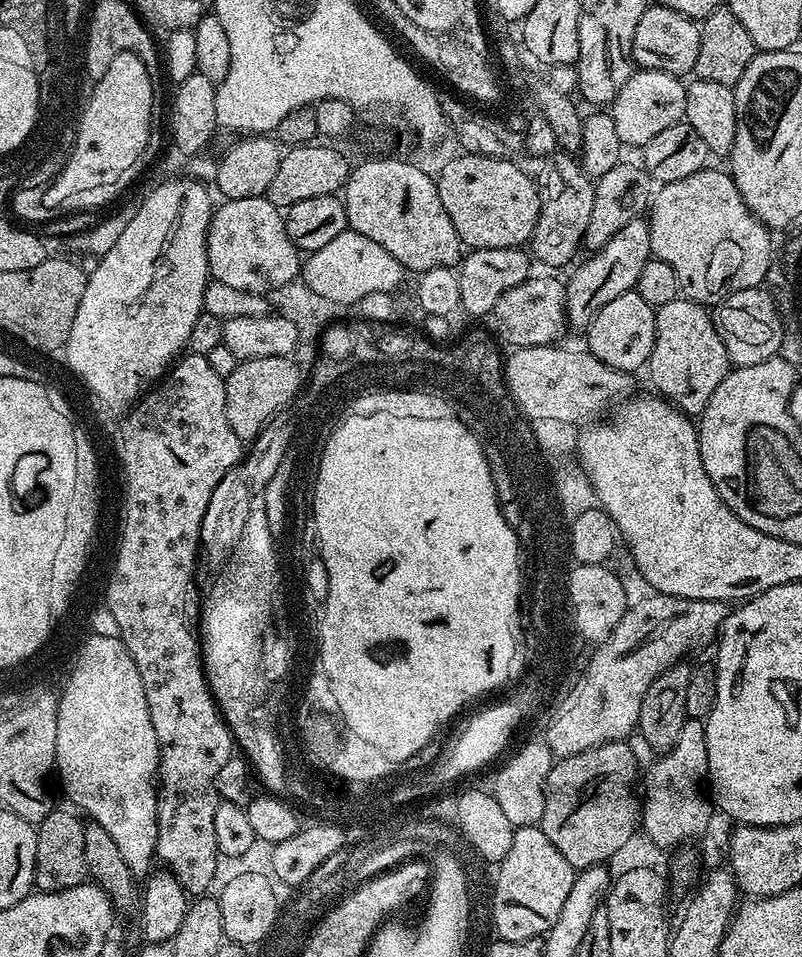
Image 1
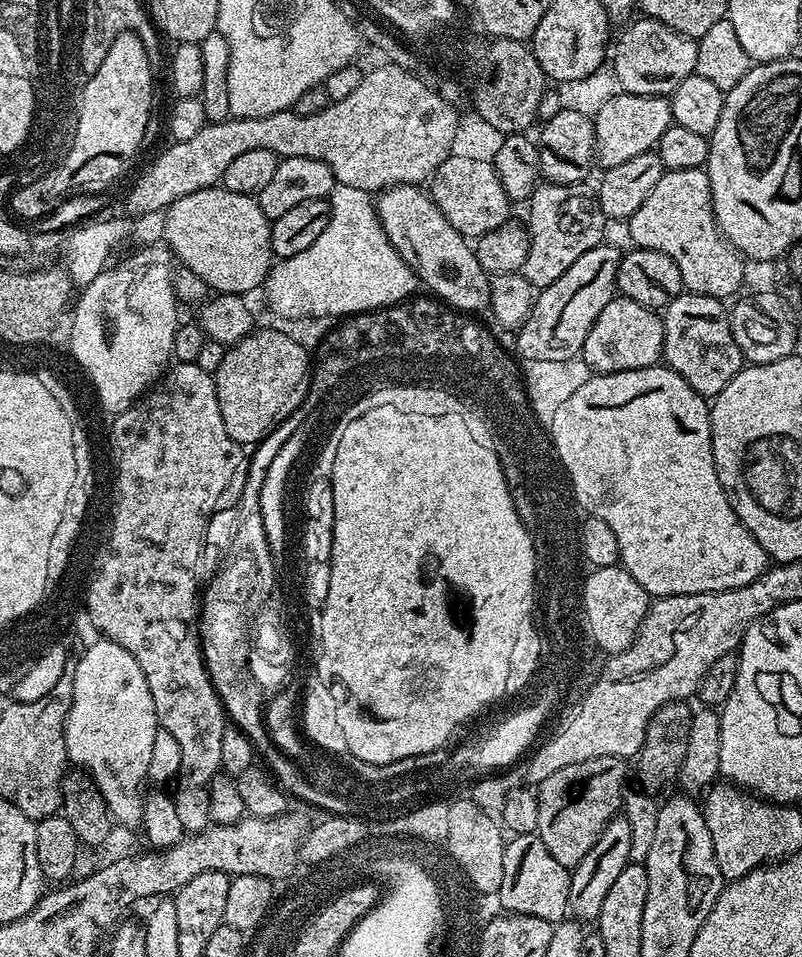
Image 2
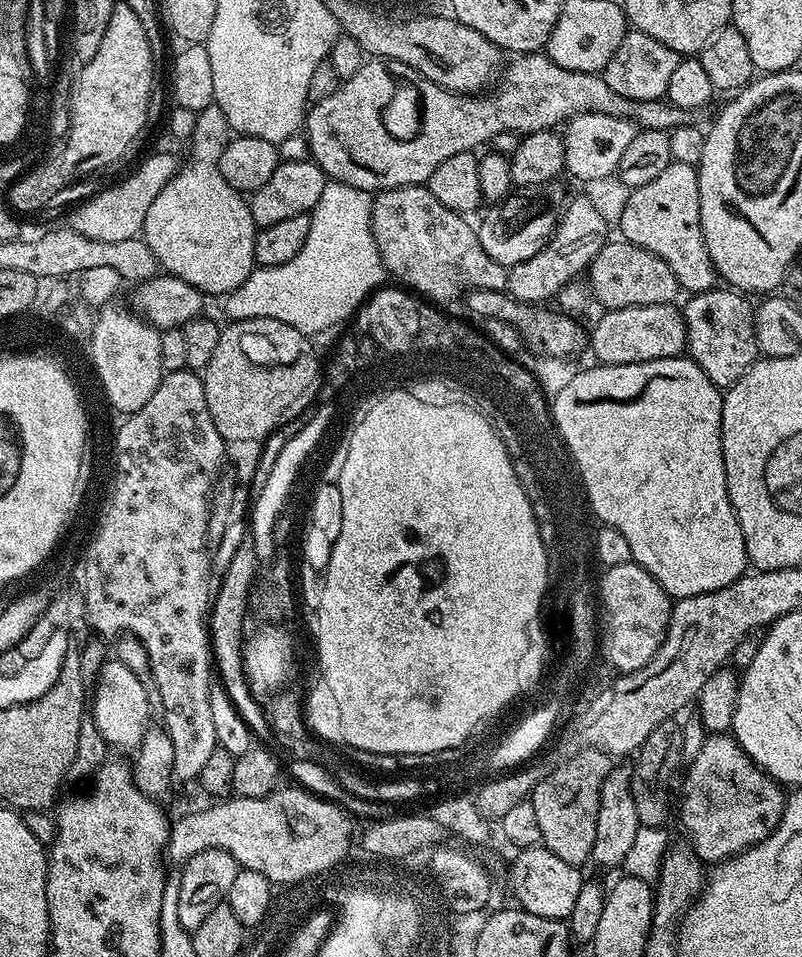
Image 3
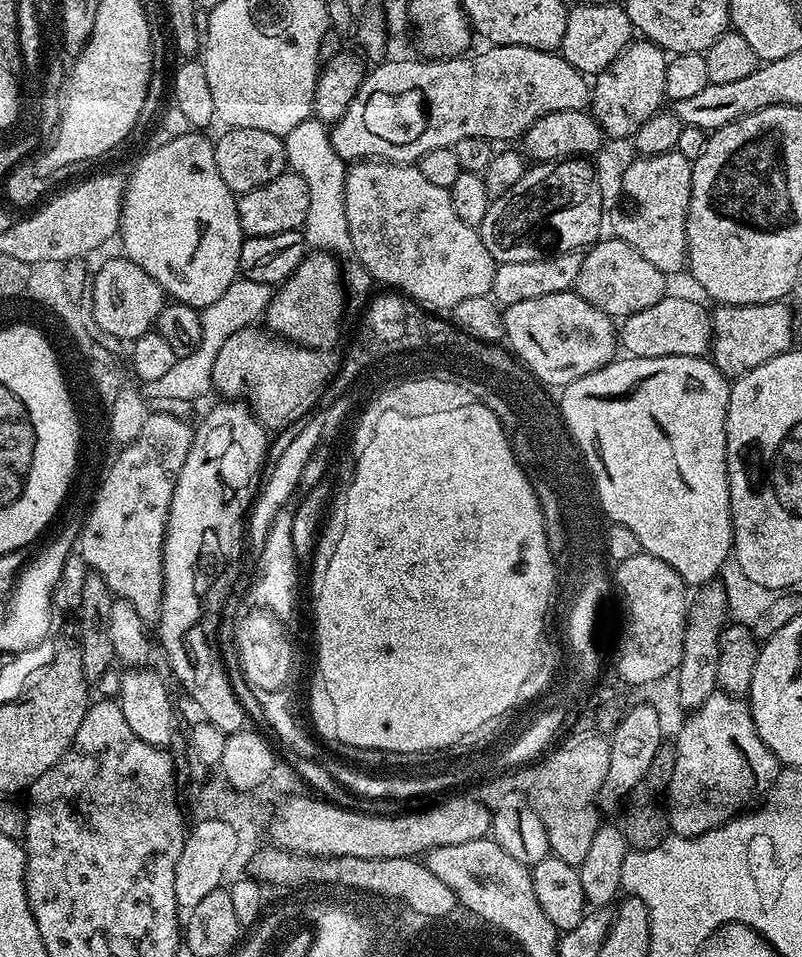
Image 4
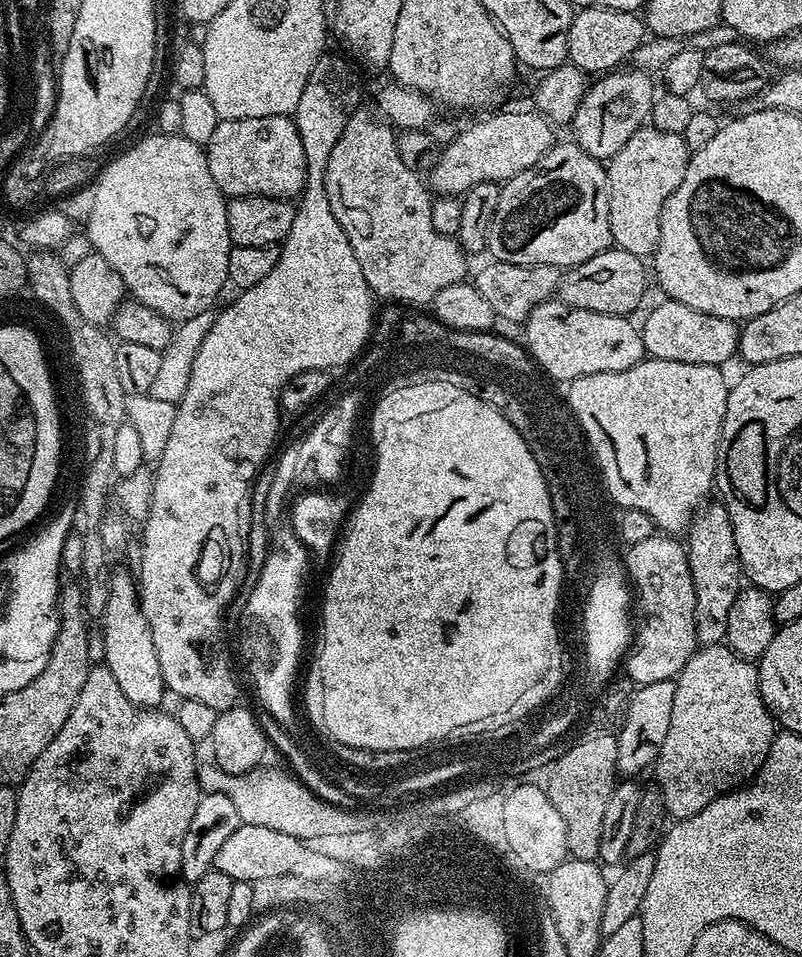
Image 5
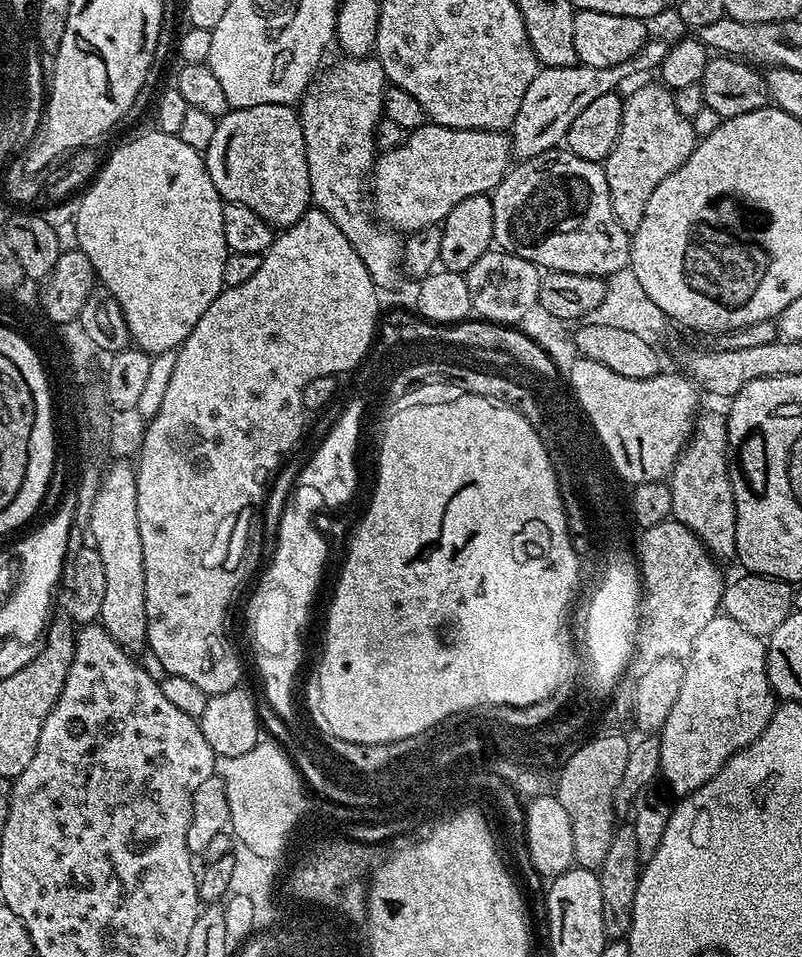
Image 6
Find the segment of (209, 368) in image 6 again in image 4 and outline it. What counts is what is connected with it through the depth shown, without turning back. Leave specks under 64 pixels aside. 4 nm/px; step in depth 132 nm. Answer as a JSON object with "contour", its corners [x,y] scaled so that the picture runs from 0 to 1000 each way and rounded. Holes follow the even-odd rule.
{"contour":[[[385,262],[372,282],[367,282],[367,286],[362,286],[362,290],[340,304],[327,334],[334,338],[337,346],[349,350],[345,352],[377,364],[400,366],[409,366],[423,353],[424,338],[429,334],[431,297],[426,292],[426,276],[424,280],[419,272],[423,271],[413,263]],[[308,421],[300,422],[269,422],[254,435],[254,440],[248,444],[243,444],[239,454],[239,465],[237,466],[237,474],[232,474],[232,483],[227,483],[227,491],[219,501],[217,508],[217,516],[212,525],[212,533],[209,534],[209,549],[207,550],[207,558],[204,559],[204,620],[202,621],[202,629],[200,630],[200,643],[197,645],[197,653],[200,652],[200,673],[204,676],[204,681],[209,684],[209,694],[214,697],[214,702],[219,705],[219,711],[227,718],[234,722],[234,727],[251,740],[253,751],[261,752],[267,759],[272,759],[272,763],[277,763],[281,767],[286,765],[300,765],[310,755],[309,747],[304,744],[302,734],[297,734],[297,729],[292,725],[292,721],[287,717],[287,708],[282,691],[274,683],[274,675],[272,672],[272,661],[277,651],[274,645],[274,630],[284,623],[284,618],[294,610],[294,601],[299,598],[299,584],[307,578],[307,540],[310,538],[312,532],[317,524],[320,521],[322,511],[327,506],[327,490],[329,489],[329,479],[334,475],[335,452],[319,440],[319,433],[314,429]]]}

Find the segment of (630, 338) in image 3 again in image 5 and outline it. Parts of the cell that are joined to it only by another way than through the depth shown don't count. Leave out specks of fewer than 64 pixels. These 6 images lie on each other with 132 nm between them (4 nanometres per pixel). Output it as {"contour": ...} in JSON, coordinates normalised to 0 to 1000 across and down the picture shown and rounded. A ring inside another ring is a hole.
{"contour":[[[827,312],[809,326],[798,344],[804,367],[819,376],[897,383],[921,367],[923,343],[916,335],[878,328],[844,313]]]}

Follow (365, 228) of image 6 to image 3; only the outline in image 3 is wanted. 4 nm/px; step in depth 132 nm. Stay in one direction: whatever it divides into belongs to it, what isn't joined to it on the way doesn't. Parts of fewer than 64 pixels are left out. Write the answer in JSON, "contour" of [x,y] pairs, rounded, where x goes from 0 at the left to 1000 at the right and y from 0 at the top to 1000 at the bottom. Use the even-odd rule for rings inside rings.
{"contour":[[[517,192],[500,196],[481,196],[468,202],[464,210],[464,243],[474,262],[479,283],[485,289],[495,288],[505,302],[554,320],[557,313],[569,313],[580,307],[600,301],[601,303],[630,304],[633,300],[633,280],[616,274],[606,261],[601,261],[597,241],[582,234],[572,222],[559,218],[536,203],[532,194]]]}

